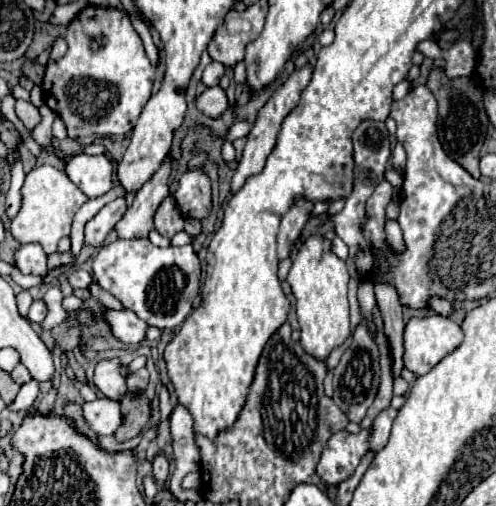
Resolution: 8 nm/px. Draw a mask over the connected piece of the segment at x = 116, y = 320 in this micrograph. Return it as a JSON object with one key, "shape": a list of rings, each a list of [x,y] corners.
{"shape":[[[107,309],[107,321],[111,323],[113,335],[117,339],[121,339],[123,343],[133,343],[139,345],[145,341],[145,333],[149,329],[149,325],[139,319],[135,313],[123,309],[123,311],[111,311]]]}

